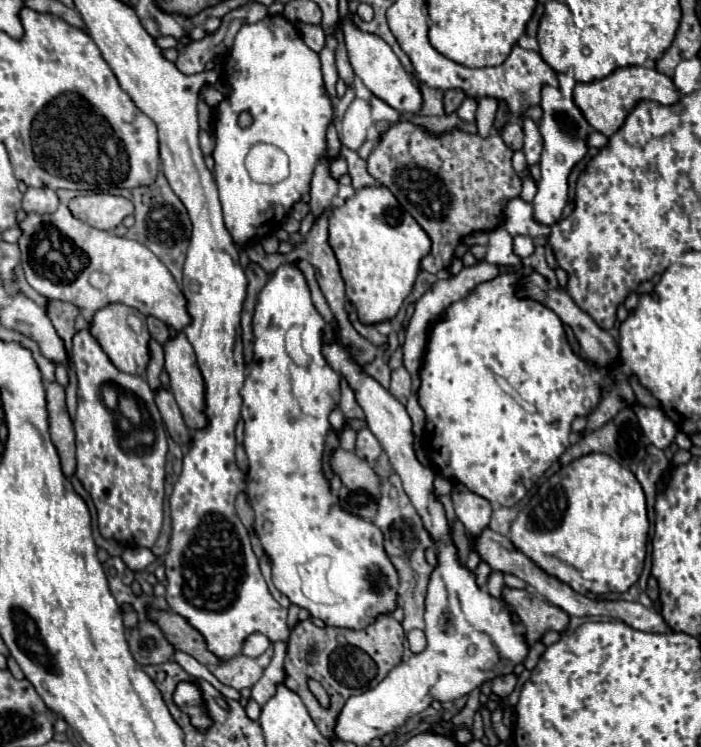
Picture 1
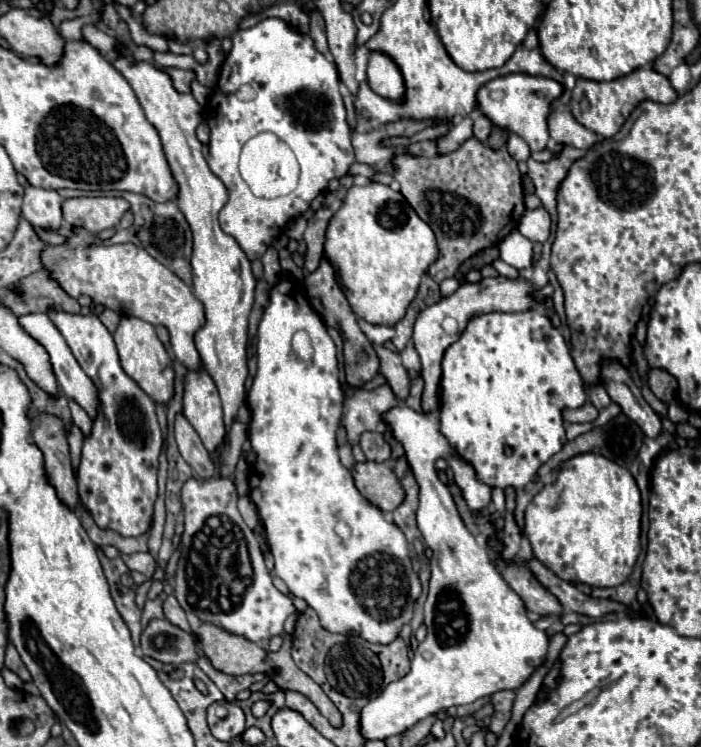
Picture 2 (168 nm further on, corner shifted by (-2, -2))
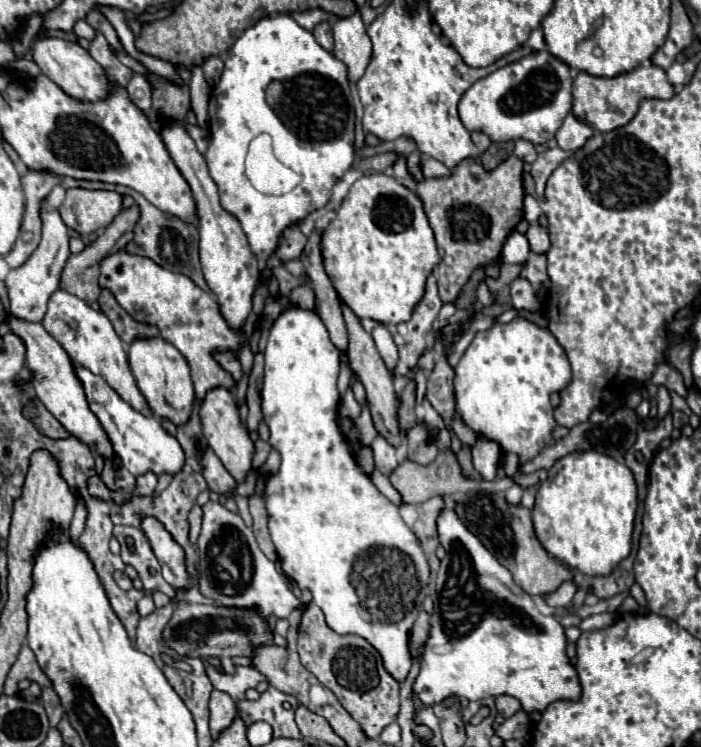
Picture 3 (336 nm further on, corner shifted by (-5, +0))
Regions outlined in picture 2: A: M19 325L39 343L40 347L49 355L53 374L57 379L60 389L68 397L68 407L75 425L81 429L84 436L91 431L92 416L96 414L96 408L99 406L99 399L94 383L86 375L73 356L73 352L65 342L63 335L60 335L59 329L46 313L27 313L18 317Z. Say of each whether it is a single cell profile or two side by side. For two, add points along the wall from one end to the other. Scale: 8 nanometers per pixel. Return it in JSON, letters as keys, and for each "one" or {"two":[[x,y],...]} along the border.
{"A":{"two":[[68,398],[73,398],[91,416]]}}

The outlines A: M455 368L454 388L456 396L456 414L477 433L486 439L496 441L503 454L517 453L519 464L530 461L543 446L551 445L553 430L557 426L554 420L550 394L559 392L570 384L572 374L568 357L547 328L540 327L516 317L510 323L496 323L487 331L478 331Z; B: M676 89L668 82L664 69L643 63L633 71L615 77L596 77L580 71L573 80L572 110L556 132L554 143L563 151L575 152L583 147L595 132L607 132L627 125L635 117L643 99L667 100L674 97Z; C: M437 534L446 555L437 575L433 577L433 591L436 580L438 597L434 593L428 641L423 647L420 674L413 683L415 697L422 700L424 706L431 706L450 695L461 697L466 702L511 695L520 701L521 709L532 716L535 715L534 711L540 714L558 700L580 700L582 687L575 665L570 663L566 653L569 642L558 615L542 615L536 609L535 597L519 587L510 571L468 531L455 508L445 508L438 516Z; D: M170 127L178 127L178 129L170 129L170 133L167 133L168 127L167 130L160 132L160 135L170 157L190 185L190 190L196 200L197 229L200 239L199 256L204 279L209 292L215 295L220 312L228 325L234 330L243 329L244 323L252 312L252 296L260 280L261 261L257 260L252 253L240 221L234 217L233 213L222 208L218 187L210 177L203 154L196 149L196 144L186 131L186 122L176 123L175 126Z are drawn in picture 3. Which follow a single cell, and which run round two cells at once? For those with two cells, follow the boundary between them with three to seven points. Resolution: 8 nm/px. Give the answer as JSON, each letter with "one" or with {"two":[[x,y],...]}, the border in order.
{"A":"one","B":{"two":[[571,111],[579,120],[588,124],[595,131]]},"C":"one","D":"one"}

